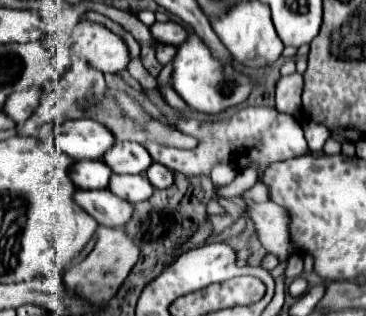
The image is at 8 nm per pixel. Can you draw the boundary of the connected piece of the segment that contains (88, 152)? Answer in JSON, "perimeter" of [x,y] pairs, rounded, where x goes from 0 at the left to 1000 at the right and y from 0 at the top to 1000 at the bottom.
{"perimeter":[[[251,377],[180,383],[148,415],[153,465],[191,491],[202,509],[279,503],[284,484],[317,453],[311,421]]]}

